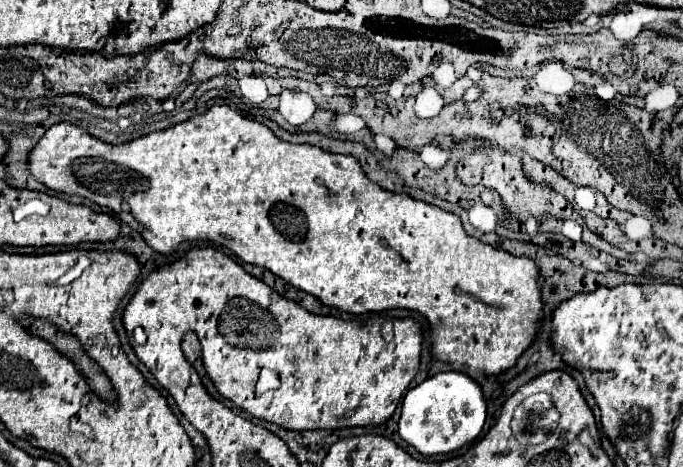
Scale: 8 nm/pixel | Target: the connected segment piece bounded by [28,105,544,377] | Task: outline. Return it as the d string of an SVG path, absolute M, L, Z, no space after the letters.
M214 105L202 115L196 115L184 123L178 123L170 129L164 131L154 131L146 137L134 139L124 145L108 145L96 137L92 137L88 131L84 131L78 125L72 125L68 121L52 125L40 143L34 147L34 151L28 157L28 169L30 173L42 181L48 189L68 193L68 195L80 195L86 199L92 199L94 203L112 209L122 223L128 223L134 231L138 231L150 247L158 253L172 253L180 243L184 241L210 241L218 243L226 249L230 249L236 257L240 257L244 263L260 265L272 271L276 277L284 279L286 283L292 283L296 289L306 291L320 299L328 307L336 307L340 311L350 311L350 313L368 313L368 311L386 311L386 309L412 309L422 313L432 331L432 355L444 363L460 363L464 367L482 371L486 377L490 375L500 375L508 369L512 369L518 361L518 357L532 345L532 341L538 335L540 321L544 317L544 303L542 303L542 289L540 289L540 271L538 265L528 259L528 257L516 257L510 255L502 249L494 249L490 245L480 243L478 239L470 237L462 223L460 217L448 211L442 211L434 205L428 205L424 201L416 201L410 195L404 193L390 193L372 183L356 157L352 155L334 155L326 153L320 147L312 145L294 145L280 141L266 125L246 119L240 115L236 109L230 105Z

